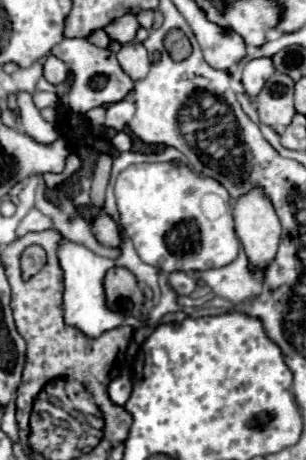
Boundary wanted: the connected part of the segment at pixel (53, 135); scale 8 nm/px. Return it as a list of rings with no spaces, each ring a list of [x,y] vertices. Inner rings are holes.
[[[19,94],[17,96],[17,106],[19,106],[19,114],[21,114],[21,130],[31,136],[33,140],[37,140],[39,144],[53,144],[53,140],[59,138],[59,132],[55,128],[55,124],[47,122],[39,108],[33,104],[31,94]]]

